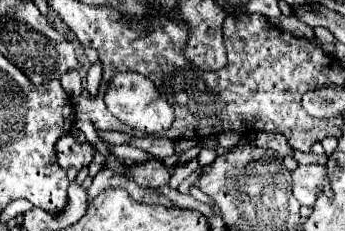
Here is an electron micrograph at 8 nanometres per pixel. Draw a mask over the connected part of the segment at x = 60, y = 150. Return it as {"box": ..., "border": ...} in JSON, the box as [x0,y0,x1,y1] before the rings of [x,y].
{"box":[56,135,94,169],"border":[[[64,135],[56,143],[56,157],[58,157],[58,165],[62,169],[70,169],[70,167],[82,169],[84,165],[90,165],[92,155],[94,155],[92,145],[90,143],[80,145],[74,141],[72,135]]]}

